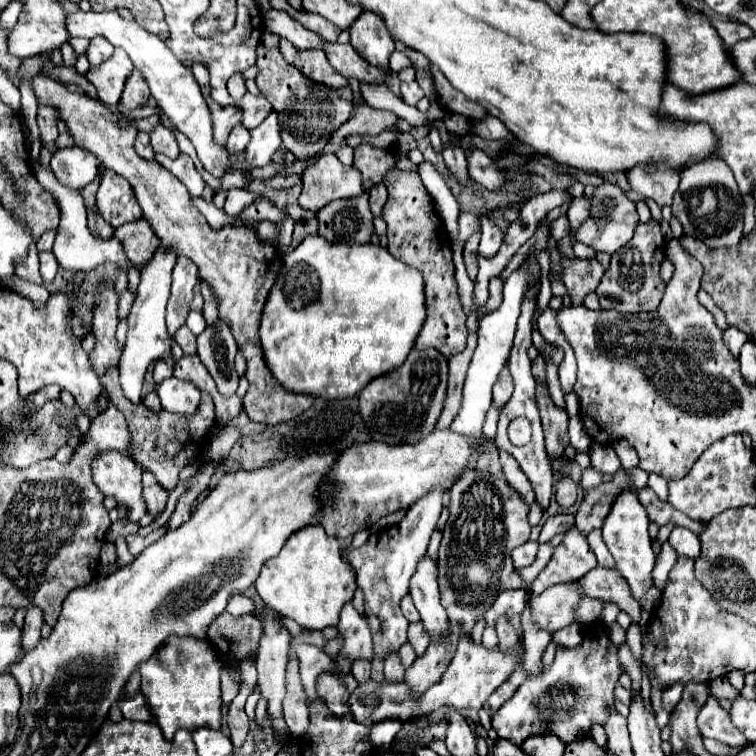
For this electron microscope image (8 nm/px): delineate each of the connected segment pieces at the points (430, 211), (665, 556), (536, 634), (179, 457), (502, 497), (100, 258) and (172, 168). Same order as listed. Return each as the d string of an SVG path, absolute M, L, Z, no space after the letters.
M398 167L390 169L384 177L384 185L388 189L388 199L382 211L382 219L388 225L388 251L398 261L406 263L412 269L418 269L424 279L424 293L426 293L426 321L416 339L414 349L436 349L446 359L454 357L466 347L466 313L462 311L458 293L456 293L456 279L454 279L454 263L452 263L452 247L446 233L446 227L432 207L432 199L426 187L420 181L416 171L400 171Z
M662 543L662 551L660 551L660 555L656 557L656 565L654 565L654 571L652 571L654 587L662 589L662 587L666 585L668 573L670 573L670 569L674 567L676 557L678 557L678 553L670 547L670 543Z
M530 605L524 607L524 613L520 613L520 621L522 621L522 639L526 645L526 673L530 675L538 675L540 673L540 657L546 649L546 645L552 641L552 633L548 633L546 629L540 629L536 625L536 621L532 619L532 611Z
M110 369L106 373L106 377L102 379L104 387L106 387L106 393L108 393L108 399L110 403L114 403L126 417L126 423L128 423L128 429L132 433L132 457L142 465L142 469L148 469L154 473L154 477L158 479L158 483L162 487L166 487L168 491L176 487L178 483L178 475L180 471L190 465L194 461L194 453L184 453L186 449L194 451L196 443L198 441L206 441L210 437L210 429L214 427L216 423L216 417L214 417L214 403L212 403L212 397L208 393L202 393L202 399L200 399L200 409L196 415L192 417L184 417L184 415L176 415L176 413L168 413L166 409L160 409L160 413L148 409L146 405L132 405L130 401L126 401L122 389L120 389L120 383L118 383L118 369Z
M468 469L468 473L464 473L464 477L460 477L460 481L456 481L456 485L450 489L450 519L444 527L444 535L442 535L442 543L438 549L438 583L440 583L440 595L442 595L442 605L448 613L448 635L446 637L438 637L432 639L426 653L416 657L416 661L406 669L406 683L420 695L424 693L430 685L438 683L446 665L450 663L450 659L454 657L456 645L460 641L460 635L464 633L466 637L470 637L472 627L476 625L476 619L486 611L486 605L492 605L492 601L496 601L496 597L506 591L506 589L526 589L530 591L530 587L526 587L516 569L512 567L512 559L510 559L510 551L518 545L524 545L530 537L530 523L528 523L528 503L524 501L524 497L502 477L494 477L492 473L486 471L478 471L478 469Z
M38 159L36 167L34 167L34 173L36 173L36 179L40 181L40 185L50 191L58 203L58 209L60 209L60 223L58 223L58 229L56 229L56 241L54 241L54 255L58 259L58 265L66 271L92 271L96 269L98 265L102 265L105 262L111 262L115 264L121 271L121 276L116 280L115 290L118 296L120 296L126 287L128 287L127 274L125 273L130 261L126 259L122 247L120 247L120 241L118 239L96 239L92 237L92 233L88 231L88 225L86 225L86 207L82 203L82 195L80 191L76 189L68 189L64 187L62 183L58 183L58 179L42 165L42 161Z
M180 153L176 159L168 159L164 155L156 155L154 159L162 167L166 167L172 175L176 175L186 185L190 195L202 195L204 193L204 179L202 179L200 171L196 169L194 161L186 153Z

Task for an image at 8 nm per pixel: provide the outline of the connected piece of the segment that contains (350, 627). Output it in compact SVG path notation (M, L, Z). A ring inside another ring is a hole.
M348 601L340 611L340 623L338 623L340 635L344 635L342 653L350 659L372 659L372 637L368 629L368 621L358 615L358 611L352 607L352 601Z

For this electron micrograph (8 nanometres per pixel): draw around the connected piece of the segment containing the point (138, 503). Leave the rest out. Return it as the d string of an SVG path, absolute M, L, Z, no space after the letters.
M118 451L96 455L92 473L98 489L104 495L114 497L120 507L126 507L130 521L140 521L140 517L144 517L146 505L142 497L142 469L128 455Z

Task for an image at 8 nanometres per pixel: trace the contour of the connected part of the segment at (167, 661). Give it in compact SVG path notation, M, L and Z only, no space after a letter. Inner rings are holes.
M172 635L148 661L142 661L138 669L142 673L142 693L150 705L154 721L160 725L166 739L172 739L176 729L220 729L222 665L216 651L206 641L196 641L196 637Z

